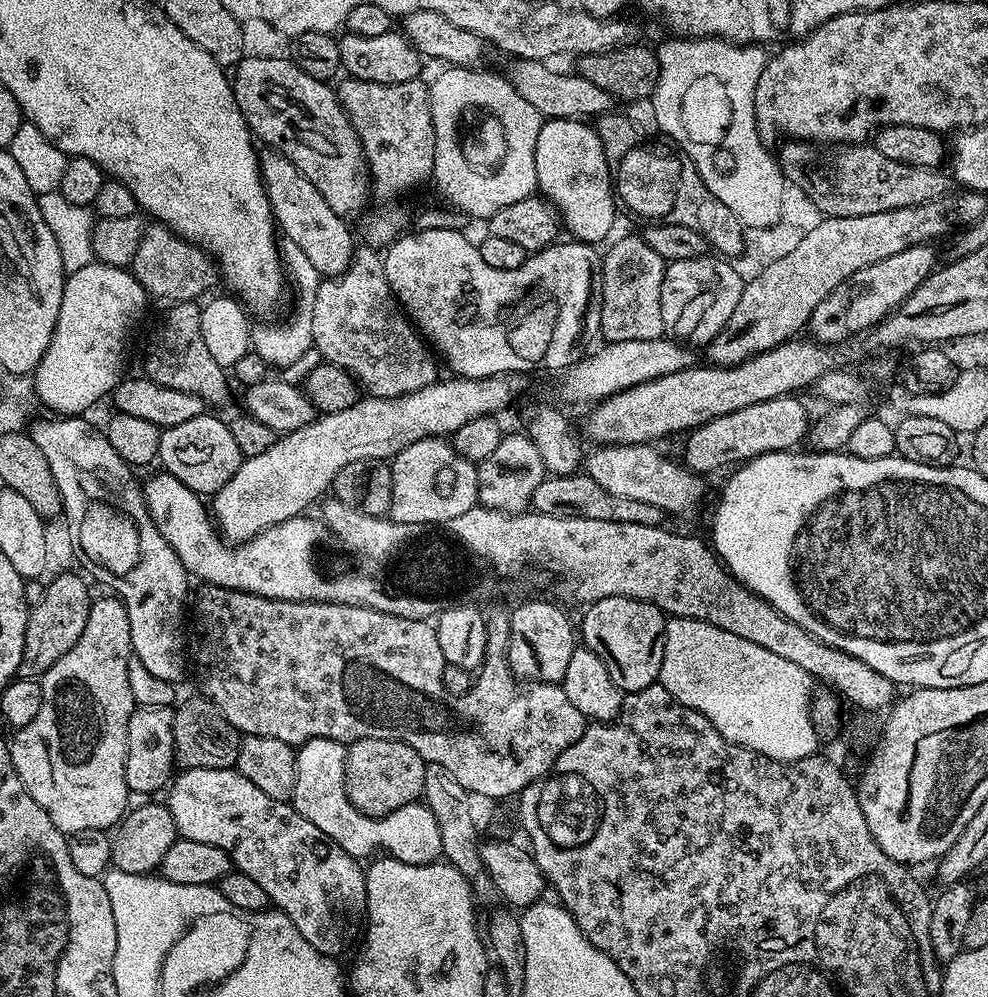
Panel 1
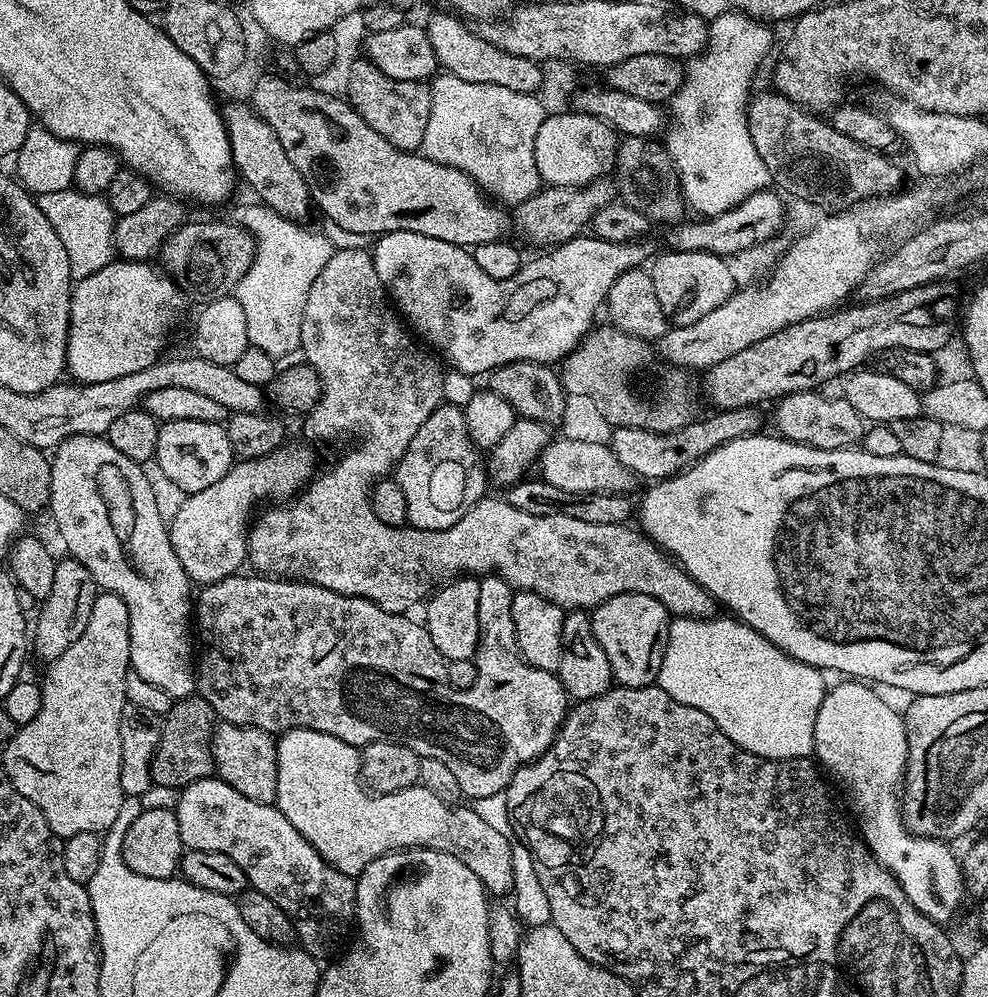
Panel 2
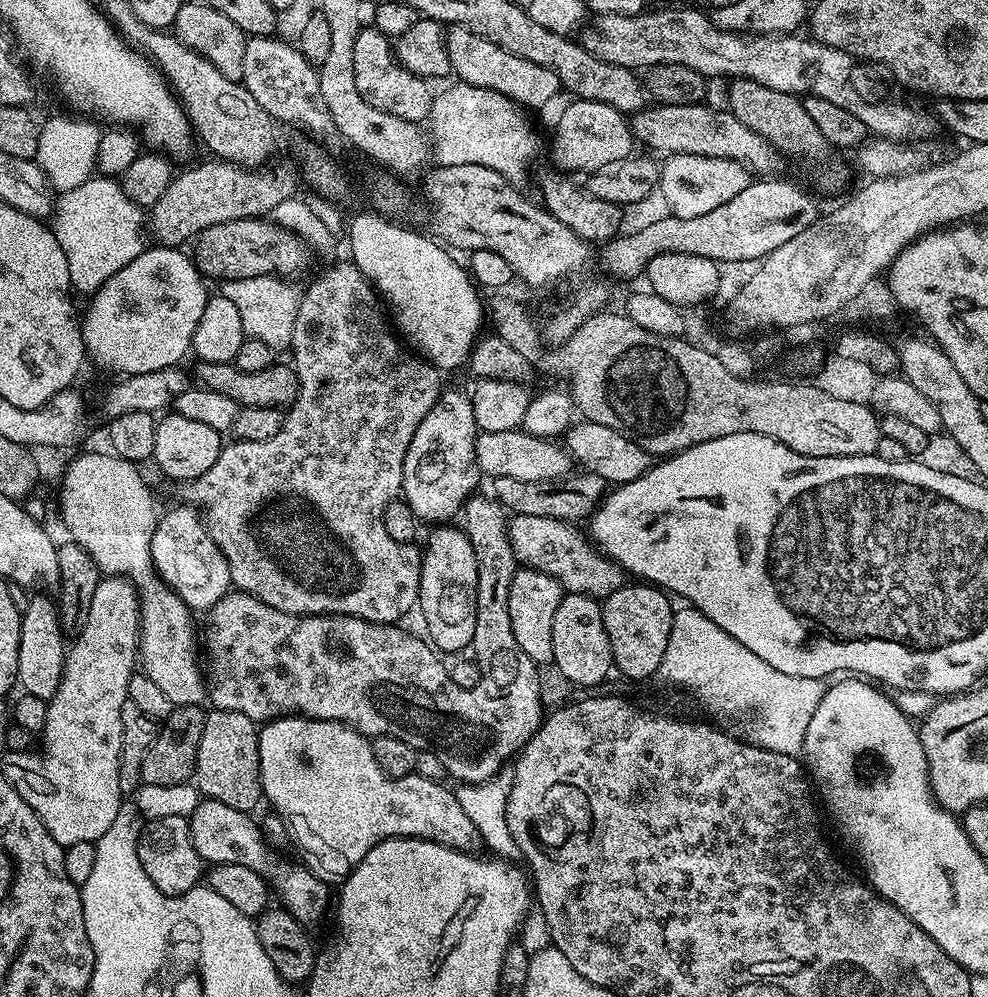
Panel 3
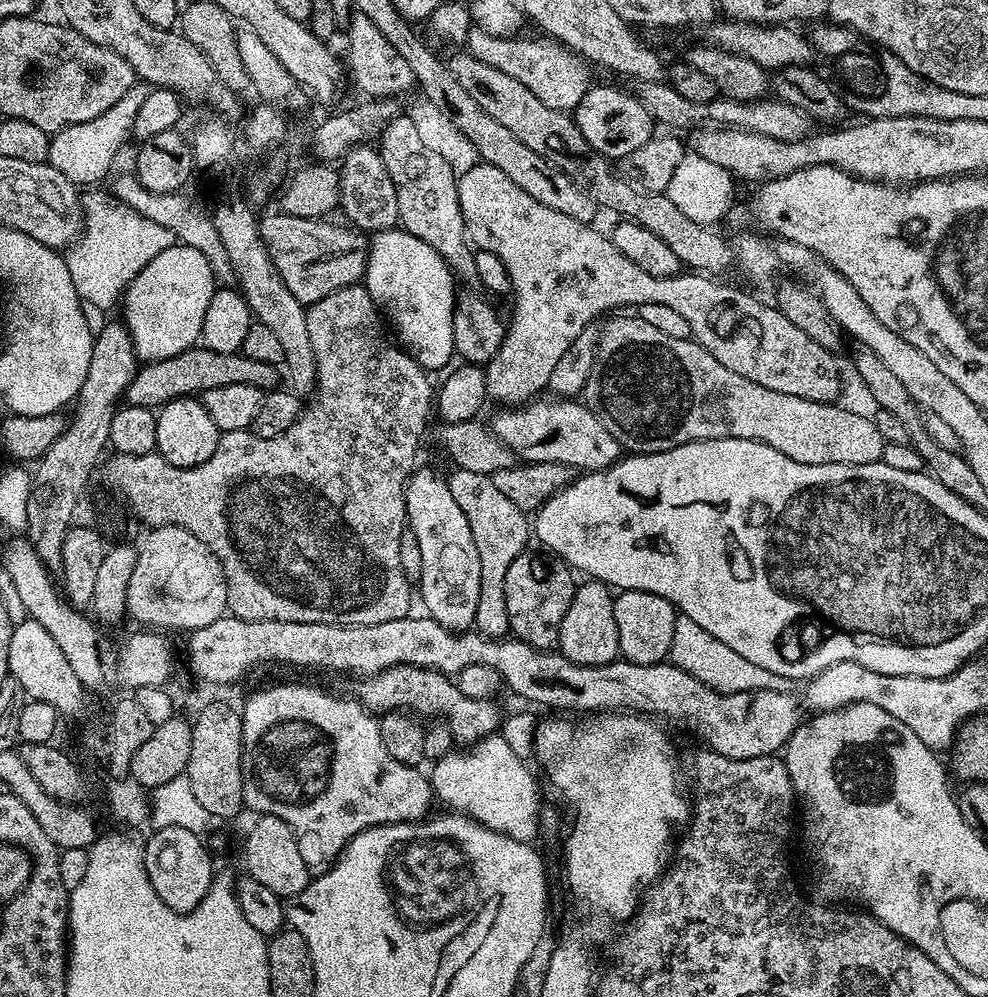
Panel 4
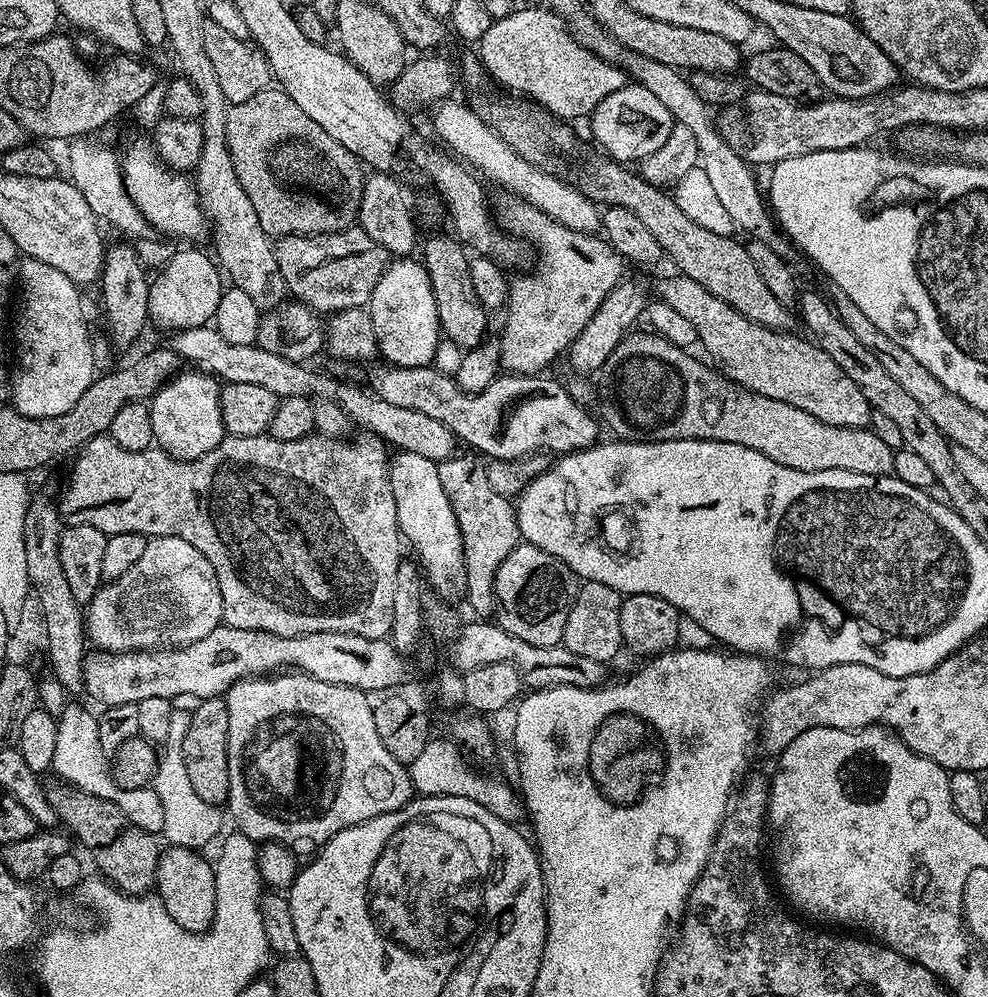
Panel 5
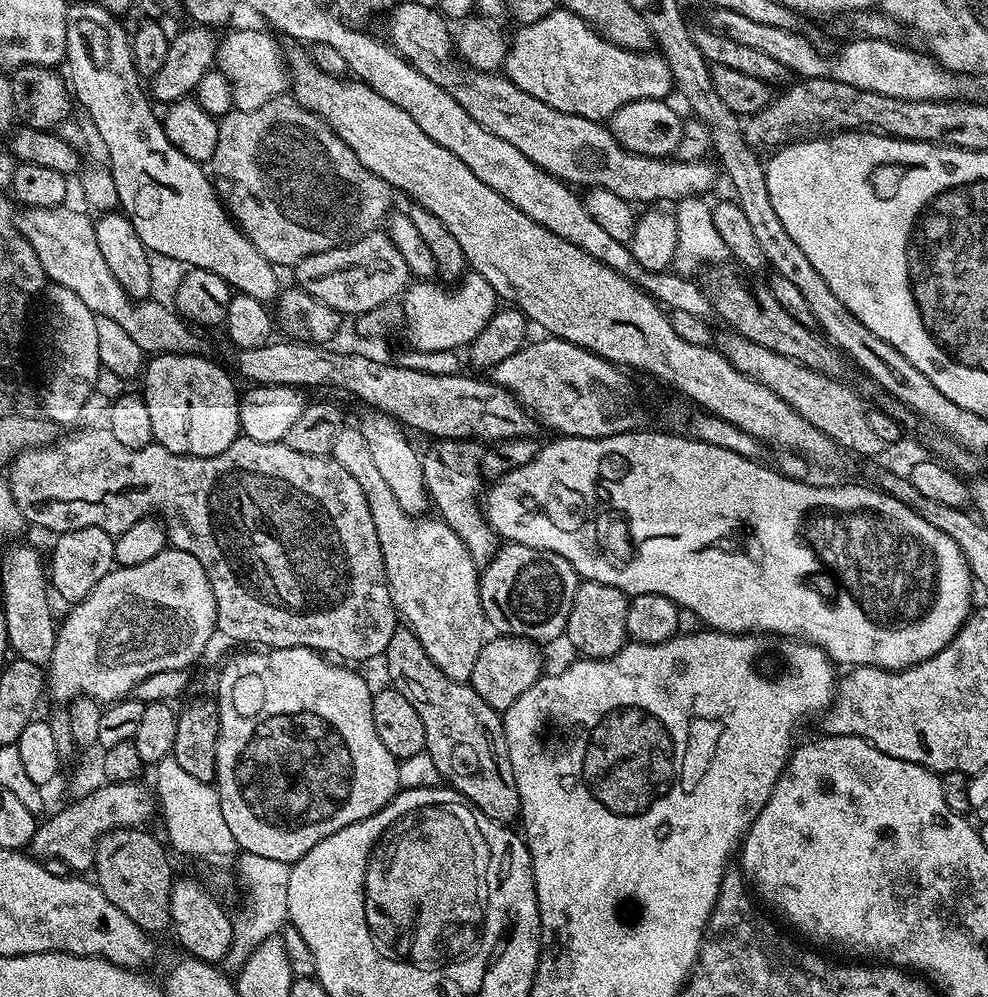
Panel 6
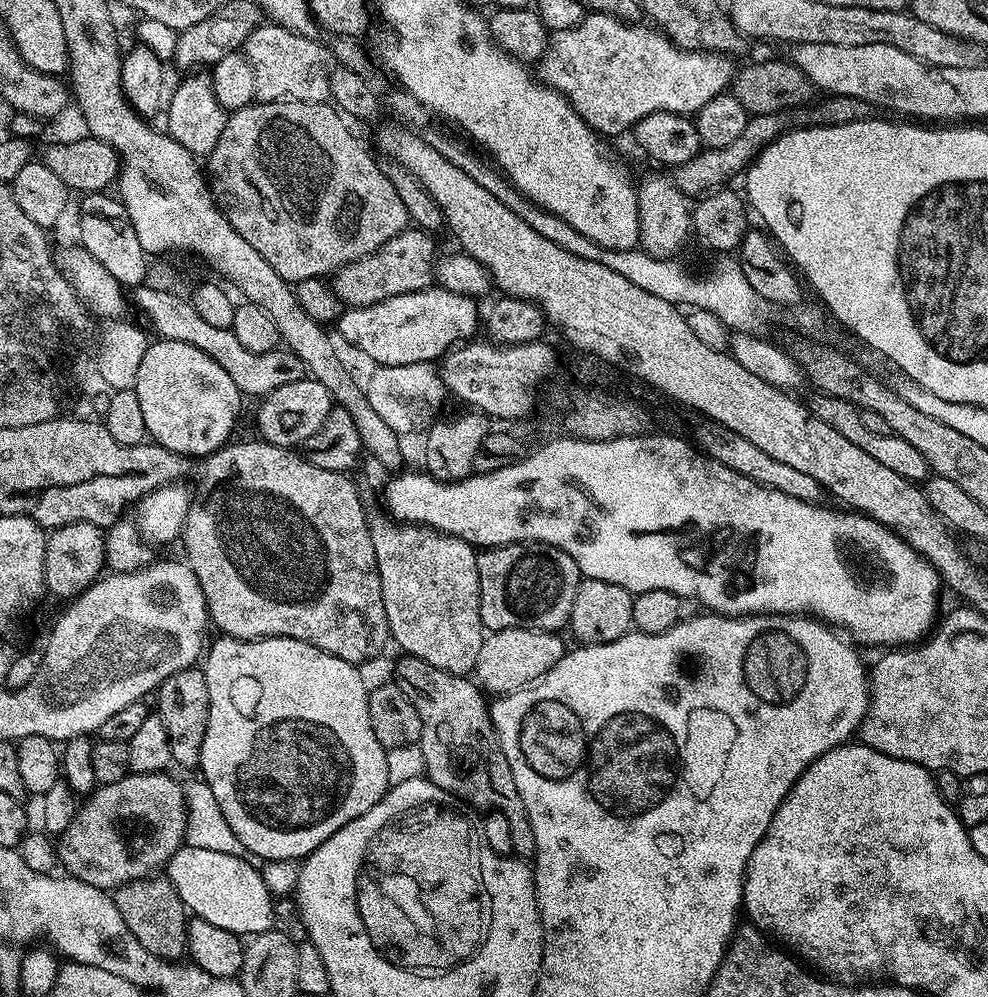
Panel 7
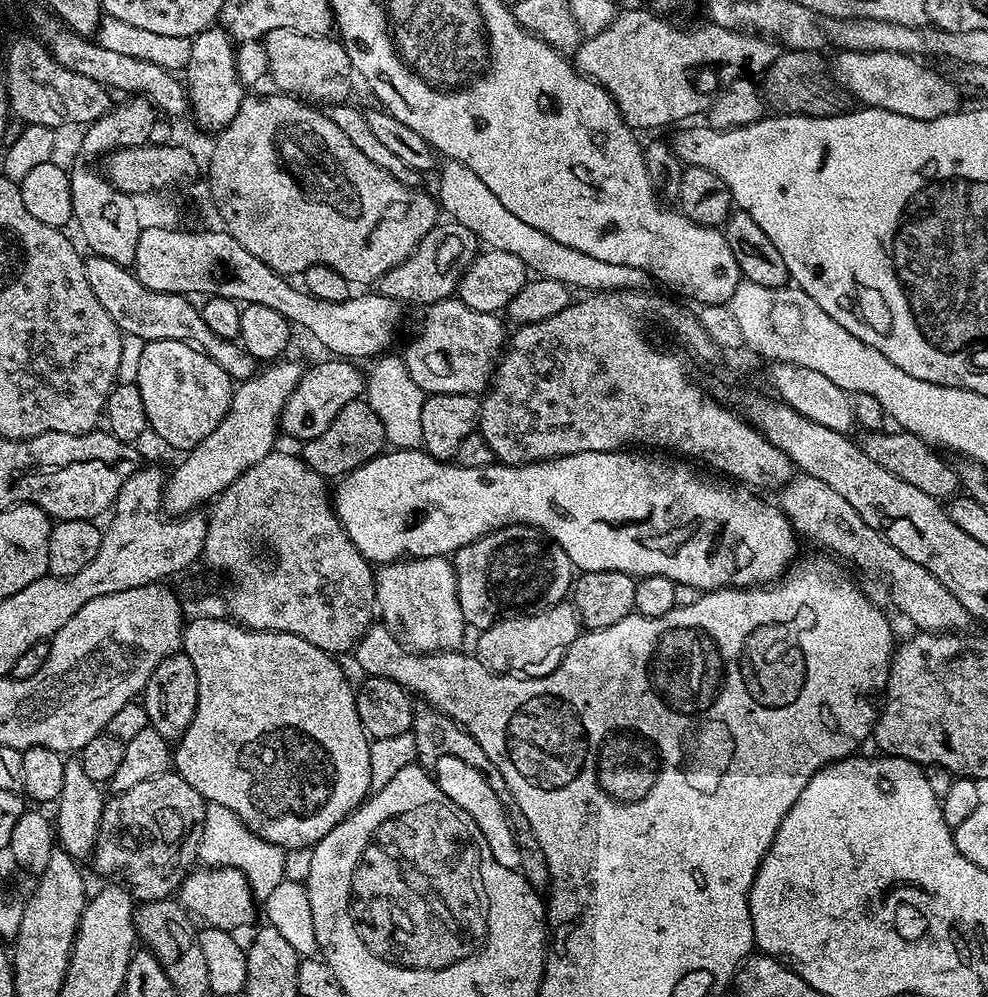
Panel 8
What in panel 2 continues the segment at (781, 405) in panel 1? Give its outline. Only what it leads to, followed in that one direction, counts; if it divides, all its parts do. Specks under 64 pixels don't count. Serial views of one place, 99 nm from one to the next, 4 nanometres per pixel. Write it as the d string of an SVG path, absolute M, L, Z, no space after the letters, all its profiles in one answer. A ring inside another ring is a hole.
M755 407L751 408L725 408L713 411L713 416L698 418L687 424L682 430L673 432L651 432L637 428L613 427L610 447L612 453L641 481L655 482L669 480L679 472L685 472L691 464L696 464L706 454L726 446L743 436L755 436L761 431L760 416Z

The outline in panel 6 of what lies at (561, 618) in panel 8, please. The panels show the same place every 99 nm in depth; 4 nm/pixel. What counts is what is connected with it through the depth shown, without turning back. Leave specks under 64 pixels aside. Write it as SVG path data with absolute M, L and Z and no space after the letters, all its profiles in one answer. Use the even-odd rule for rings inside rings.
M493 635L481 646L477 662L474 663L473 674L470 679L472 689L490 706L497 710L507 710L511 704L518 702L534 682L538 682L544 668L544 656L541 645L534 640L527 640L521 636Z

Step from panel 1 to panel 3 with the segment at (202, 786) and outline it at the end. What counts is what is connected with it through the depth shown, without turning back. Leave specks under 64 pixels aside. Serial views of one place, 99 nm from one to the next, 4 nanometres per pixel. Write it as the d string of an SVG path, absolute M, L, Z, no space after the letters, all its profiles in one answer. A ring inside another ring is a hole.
M201 799L199 806L188 817L194 850L198 850L201 861L209 865L234 862L238 866L250 866L250 870L254 870L268 881L275 895L276 892L280 895L279 903L287 908L295 920L305 926L313 926L312 924L318 923L323 918L327 908L329 911L330 896L328 900L327 888L329 885L303 863L291 864L288 860L279 860L272 853L271 846L264 841L259 826L251 820L252 818L249 813L234 810L234 806L226 806L226 802Z

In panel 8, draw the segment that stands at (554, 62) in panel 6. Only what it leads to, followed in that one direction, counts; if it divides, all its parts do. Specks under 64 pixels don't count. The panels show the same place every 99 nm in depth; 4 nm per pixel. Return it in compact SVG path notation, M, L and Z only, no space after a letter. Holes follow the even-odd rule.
M647 7L632 8L629 12L621 11L602 34L581 39L580 49L574 53L574 63L577 72L588 76L601 84L607 92L616 99L618 110L622 118L633 130L640 128L664 128L675 120L688 122L691 116L696 116L705 111L706 100L698 89L692 85L688 77L691 68L700 68L703 64L713 64L720 68L720 72L727 78L740 78L745 74L763 74L774 63L778 55L778 48L767 36L761 36L751 30L739 28L723 28L711 22L700 24L697 28L675 28L671 19L657 14Z

